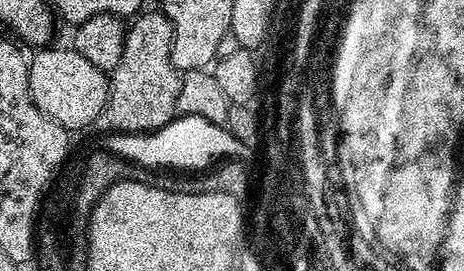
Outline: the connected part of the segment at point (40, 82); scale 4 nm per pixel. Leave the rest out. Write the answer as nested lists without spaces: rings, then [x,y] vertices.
[[[40,49],[35,52],[36,56],[31,56],[28,65],[28,80],[30,81],[30,97],[46,117],[50,117],[58,125],[62,125],[69,133],[80,131],[83,127],[88,127],[97,118],[103,116],[104,108],[108,105],[108,85],[109,76],[98,69],[98,65],[90,65],[82,53],[75,49],[68,51],[48,51],[52,49]]]

